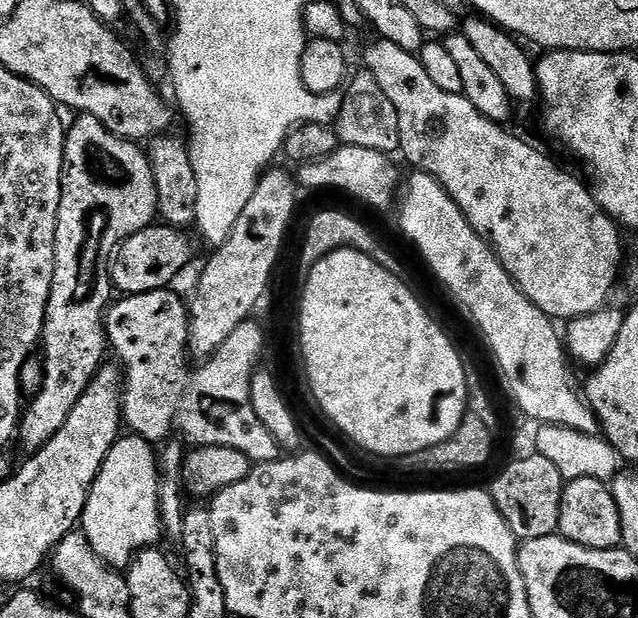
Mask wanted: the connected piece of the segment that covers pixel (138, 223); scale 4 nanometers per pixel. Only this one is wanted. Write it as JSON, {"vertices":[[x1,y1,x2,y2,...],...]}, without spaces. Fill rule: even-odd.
{"vertices":[[77,113,73,118,76,119,72,127,67,127,64,136,64,175,60,178,62,196,54,232,54,280,42,331,44,378,39,390,31,395,29,402,32,403,29,406,27,403,18,427,18,442,28,452,41,450,58,432,58,428,66,424,70,412,74,412,74,404,78,404,82,392,86,392,90,380,100,371,105,361,104,350,106,354,106,315,114,298,110,263,122,243,131,234,149,225,158,214,158,192,147,153,137,143,126,142,111,134,101,122,94,120,94,116]]}

